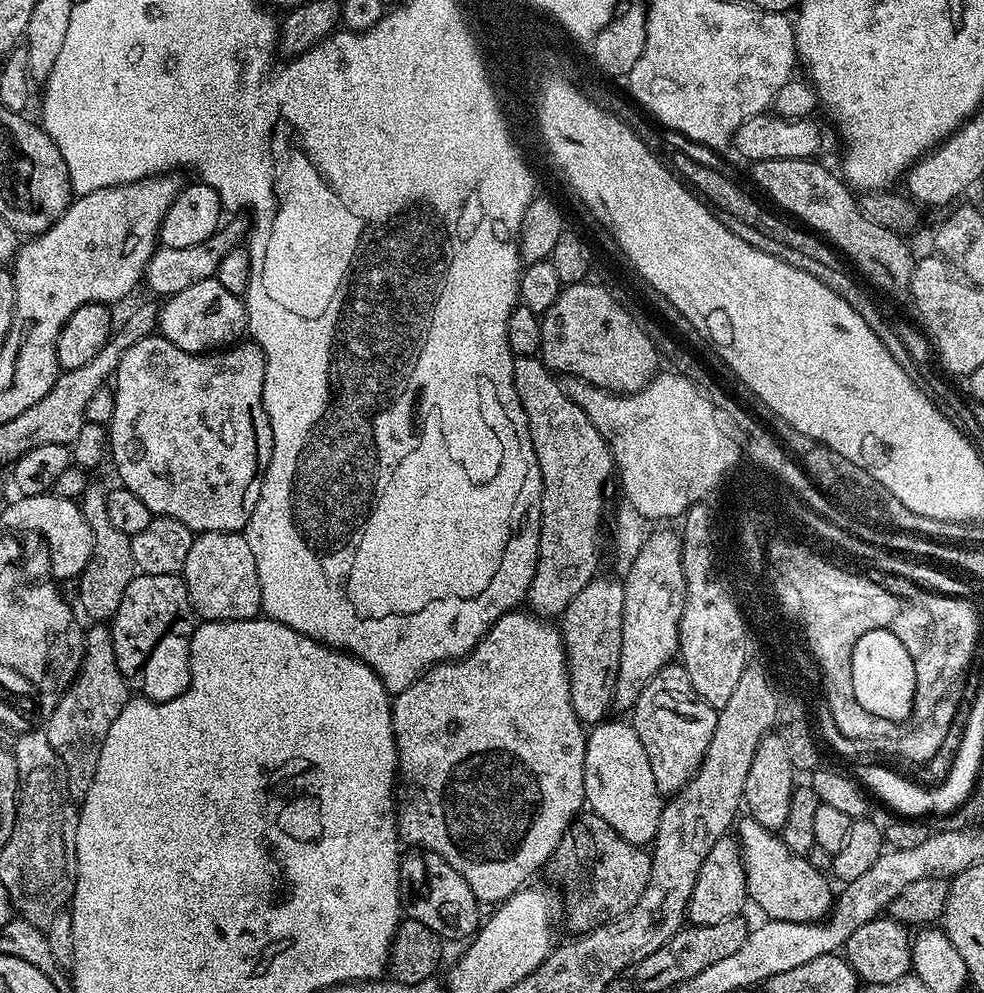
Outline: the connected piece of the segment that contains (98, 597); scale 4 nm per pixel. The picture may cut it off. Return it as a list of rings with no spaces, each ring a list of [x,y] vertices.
[[[96,482],[89,483],[88,489],[78,501],[82,514],[86,518],[86,522],[90,522],[90,530],[94,534],[94,550],[90,554],[90,562],[86,562],[83,572],[79,575],[80,599],[78,601],[79,607],[84,607],[85,614],[92,622],[111,621],[118,610],[118,605],[122,602],[122,594],[126,594],[126,586],[130,586],[132,579],[138,575],[132,553],[132,537],[122,534],[122,530],[118,530],[118,526],[114,526],[114,522],[110,522],[110,514],[106,510],[107,501],[108,492],[100,489]]]

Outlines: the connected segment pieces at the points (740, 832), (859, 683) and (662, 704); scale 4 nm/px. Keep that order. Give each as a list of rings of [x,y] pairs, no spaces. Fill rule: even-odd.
[[[742,820],[735,825],[734,836],[744,857],[748,900],[756,903],[769,920],[815,924],[825,919],[834,903],[834,888],[832,892],[829,877],[814,870],[807,856],[790,851],[777,833],[762,827],[757,820]]]
[[[880,628],[862,634],[852,648],[852,668],[853,698],[858,707],[871,716],[907,721],[916,689],[916,661],[893,631]]]
[[[669,666],[660,671],[642,690],[642,694],[635,702],[632,714],[630,723],[642,742],[642,750],[646,750],[646,758],[650,758],[650,770],[654,770],[654,782],[658,790],[661,794],[679,792],[687,786],[692,775],[700,769],[700,763],[704,761],[706,746],[710,746],[710,738],[714,738],[717,709],[709,706],[696,693],[694,686],[690,686],[683,666]]]

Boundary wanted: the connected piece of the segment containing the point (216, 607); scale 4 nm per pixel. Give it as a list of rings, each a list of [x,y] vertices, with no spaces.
[[[199,533],[190,546],[190,554],[186,554],[186,566],[182,575],[197,617],[204,620],[255,620],[261,615],[258,566],[254,566],[254,553],[250,550],[250,542],[241,533]]]

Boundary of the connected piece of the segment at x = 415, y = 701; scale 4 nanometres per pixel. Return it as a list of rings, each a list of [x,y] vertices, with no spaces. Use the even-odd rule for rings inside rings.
[[[513,610],[506,613],[502,618],[498,618],[498,622],[494,622],[494,626],[490,631],[479,640],[474,646],[472,652],[468,652],[464,657],[458,660],[450,660],[443,664],[436,664],[432,668],[426,669],[423,674],[413,682],[406,690],[395,693],[392,700],[392,725],[394,726],[394,742],[396,743],[396,767],[398,769],[398,787],[394,792],[396,801],[396,831],[401,841],[407,842],[409,845],[415,846],[417,849],[433,852],[438,854],[438,858],[442,858],[446,862],[450,862],[450,866],[454,866],[454,870],[458,870],[458,874],[462,874],[462,878],[466,878],[466,882],[470,886],[470,890],[474,893],[477,901],[483,902],[485,905],[499,905],[501,902],[511,898],[515,892],[519,892],[521,888],[529,883],[528,880],[536,871],[543,869],[551,860],[554,850],[558,846],[558,842],[566,834],[566,830],[572,825],[573,820],[581,815],[582,809],[585,807],[584,799],[584,755],[586,754],[586,728],[580,723],[580,719],[576,717],[576,711],[572,705],[572,687],[568,681],[568,656],[564,652],[564,639],[560,636],[560,629],[551,619],[541,618],[528,610]]]

